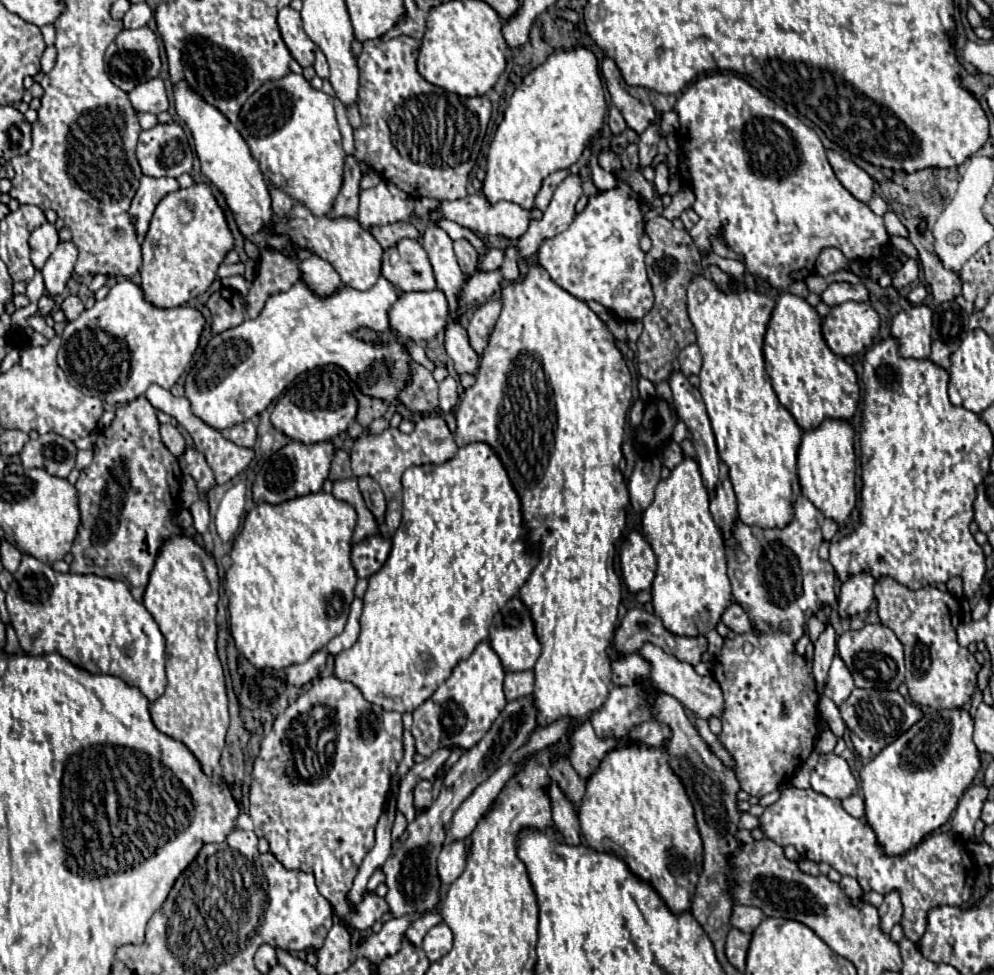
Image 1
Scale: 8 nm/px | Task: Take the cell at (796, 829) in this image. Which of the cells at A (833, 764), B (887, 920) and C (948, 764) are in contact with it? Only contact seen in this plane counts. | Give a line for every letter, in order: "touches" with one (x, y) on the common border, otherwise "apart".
A: touches (824, 794)
B: touches (900, 902)
C: touches (882, 848)

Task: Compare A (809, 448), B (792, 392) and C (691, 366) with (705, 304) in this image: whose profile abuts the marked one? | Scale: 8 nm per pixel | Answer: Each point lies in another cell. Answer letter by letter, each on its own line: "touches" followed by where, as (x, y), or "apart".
A: touches (796, 462)
B: touches (768, 374)
C: touches (701, 357)

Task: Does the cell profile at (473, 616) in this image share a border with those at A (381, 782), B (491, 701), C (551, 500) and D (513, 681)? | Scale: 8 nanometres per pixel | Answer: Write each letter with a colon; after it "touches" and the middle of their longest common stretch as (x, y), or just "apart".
A: touches (364, 697)
B: touches (450, 674)
C: touches (509, 483)
D: apart

